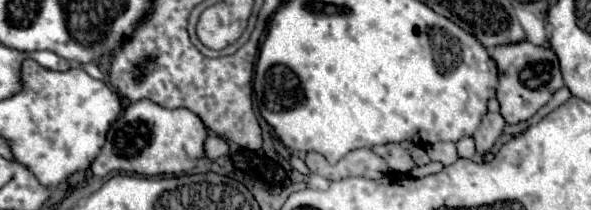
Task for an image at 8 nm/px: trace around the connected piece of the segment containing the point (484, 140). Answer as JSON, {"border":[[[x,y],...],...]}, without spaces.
{"border":[[[489,112],[489,114],[483,116],[477,132],[473,134],[473,140],[475,140],[479,154],[489,154],[491,146],[495,144],[495,140],[503,132],[503,126],[505,126],[505,120],[499,112]]]}

